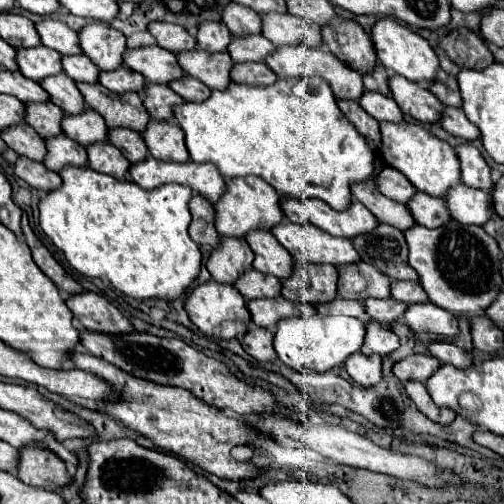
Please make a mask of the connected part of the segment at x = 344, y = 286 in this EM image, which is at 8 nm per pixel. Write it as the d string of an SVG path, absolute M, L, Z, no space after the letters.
M355 263L347 267L339 267L339 297L355 299L365 303L367 297L389 299L391 297L391 281L387 275L371 267L369 263Z

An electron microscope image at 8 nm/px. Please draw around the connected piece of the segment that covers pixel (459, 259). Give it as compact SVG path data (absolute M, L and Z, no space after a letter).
M449 221L439 229L415 225L407 229L405 239L409 245L409 265L419 273L419 281L431 303L451 313L481 313L503 291L503 253L497 241L483 227L461 225L455 221Z

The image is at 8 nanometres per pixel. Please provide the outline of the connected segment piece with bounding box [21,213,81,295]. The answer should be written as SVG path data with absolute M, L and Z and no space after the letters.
M23 213L21 217L21 229L23 229L23 235L25 235L25 241L33 253L33 261L39 265L41 271L45 271L51 281L65 293L65 295L73 295L73 293L79 293L81 291L81 285L77 281L73 281L73 277L69 277L65 273L65 269L53 259L53 255L49 253L49 249L35 237L35 233L31 231L29 227L29 219L27 219L27 213Z

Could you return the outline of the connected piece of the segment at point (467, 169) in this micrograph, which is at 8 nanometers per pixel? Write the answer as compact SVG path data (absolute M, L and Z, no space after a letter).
M471 143L459 145L457 155L461 161L461 181L473 189L493 191L495 183L491 179L491 169L483 155Z

